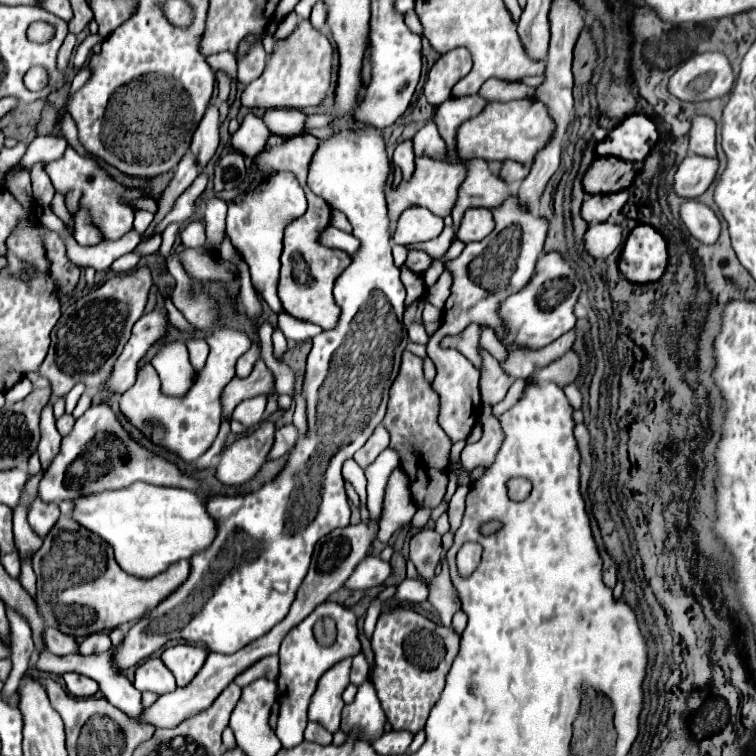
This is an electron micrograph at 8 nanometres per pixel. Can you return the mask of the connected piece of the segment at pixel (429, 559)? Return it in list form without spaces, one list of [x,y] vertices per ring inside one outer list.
[[[422,528],[410,538],[410,560],[418,574],[426,580],[434,578],[434,570],[442,556],[442,536],[434,528]]]

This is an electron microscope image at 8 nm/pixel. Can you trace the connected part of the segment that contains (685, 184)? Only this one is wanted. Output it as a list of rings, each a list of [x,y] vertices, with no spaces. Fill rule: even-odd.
[[[688,154],[676,170],[674,190],[684,198],[698,198],[708,190],[718,172],[718,158]]]

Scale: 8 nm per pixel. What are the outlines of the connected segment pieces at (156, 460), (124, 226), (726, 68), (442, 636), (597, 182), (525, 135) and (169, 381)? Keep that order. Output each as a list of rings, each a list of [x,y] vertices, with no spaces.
[[[108,404],[90,406],[74,424],[74,430],[62,438],[60,454],[54,458],[48,472],[40,480],[38,494],[44,502],[78,500],[80,496],[128,488],[134,482],[148,482],[156,486],[176,486],[198,492],[202,482],[194,474],[184,474],[174,462],[156,456],[148,448],[140,446],[120,426],[114,410]]]
[[[68,146],[66,154],[60,160],[54,160],[50,164],[46,164],[46,174],[50,176],[56,192],[70,192],[70,190],[80,190],[82,192],[82,200],[80,200],[80,208],[88,208],[90,214],[94,216],[96,226],[104,232],[104,238],[108,240],[118,240],[122,238],[126,232],[132,230],[132,222],[134,222],[134,208],[130,206],[122,206],[120,204],[120,196],[126,194],[130,198],[140,196],[140,192],[136,190],[126,190],[122,188],[112,176],[108,176],[92,158],[82,158],[74,148]]]
[[[704,52],[682,64],[668,82],[668,90],[688,102],[704,102],[726,96],[734,86],[730,60],[720,52]]]
[[[392,608],[380,612],[372,636],[374,666],[370,680],[394,730],[410,730],[416,734],[424,728],[432,706],[444,690],[444,680],[458,648],[460,636],[452,628],[438,626],[414,610]]]
[[[614,156],[596,158],[584,176],[584,190],[588,194],[620,192],[632,184],[636,174],[638,172],[632,162],[626,162]]]
[[[536,98],[512,100],[512,102],[490,102],[484,112],[476,118],[466,120],[456,134],[458,154],[464,158],[484,158],[486,162],[514,160],[520,164],[532,164],[536,154],[552,140],[556,122],[552,120],[548,106]]]
[[[182,342],[164,344],[154,356],[152,366],[162,380],[162,392],[166,396],[186,396],[196,380],[196,372],[188,362],[188,348]]]

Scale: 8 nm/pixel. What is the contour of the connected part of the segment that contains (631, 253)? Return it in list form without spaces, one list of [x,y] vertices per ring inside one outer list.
[[[648,224],[636,226],[624,242],[618,268],[636,284],[656,282],[668,266],[668,244],[664,236]]]

